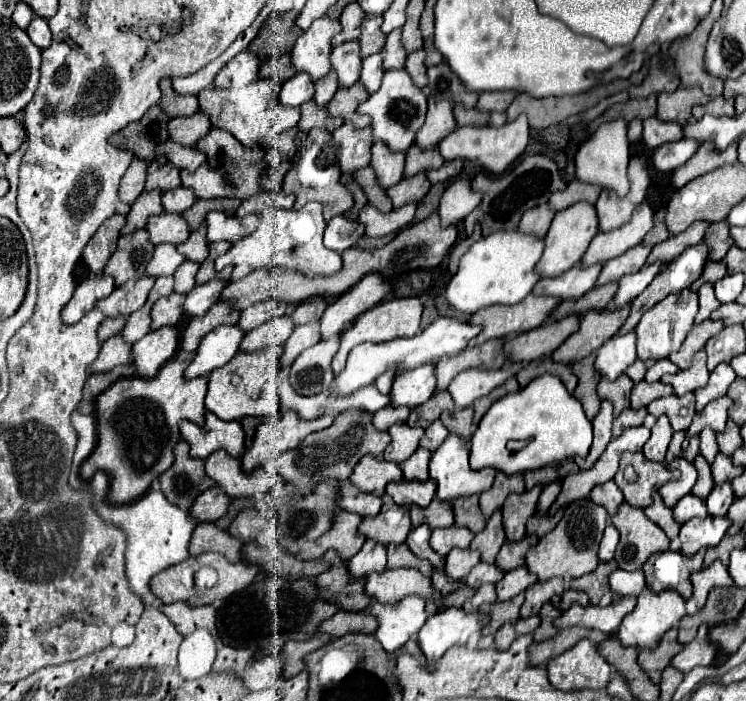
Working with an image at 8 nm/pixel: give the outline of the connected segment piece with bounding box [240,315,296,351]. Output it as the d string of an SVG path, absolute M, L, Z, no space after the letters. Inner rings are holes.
M288 315L270 319L264 325L256 327L254 331L246 333L240 351L258 351L258 349L264 349L270 345L282 345L292 335L294 327L296 325Z

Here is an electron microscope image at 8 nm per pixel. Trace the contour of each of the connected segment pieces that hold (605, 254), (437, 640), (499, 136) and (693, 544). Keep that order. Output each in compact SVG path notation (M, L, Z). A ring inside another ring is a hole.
M642 201L634 209L634 213L632 213L628 223L624 223L618 229L606 231L606 233L600 231L592 239L588 251L582 257L582 265L590 265L590 263L594 265L598 261L604 263L610 257L622 255L622 251L628 251L630 247L642 243L644 235L652 229L652 225L654 225L654 211L652 211L648 201Z
M446 607L434 613L418 633L420 649L428 661L438 661L450 647L466 645L470 635L480 633L490 617L482 613L466 613L462 607Z
M518 115L514 121L504 123L502 127L476 127L476 125L464 125L458 127L456 131L452 131L448 137L444 137L440 141L440 153L446 161L452 159L470 159L482 167L486 167L490 173L502 173L506 171L518 157L520 153L526 149L530 137L530 129L528 129L528 119L526 115Z
M704 517L704 519L692 519L686 521L680 529L680 551L686 555L696 553L702 547L714 547L722 541L730 527L728 517Z

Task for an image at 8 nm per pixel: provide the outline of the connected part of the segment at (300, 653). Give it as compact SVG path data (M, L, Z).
M316 633L314 637L306 639L306 641L290 641L284 647L284 657L286 657L286 665L282 671L284 679L290 679L294 675L298 675L306 665L304 665L304 657L320 647L324 647L326 643L330 643L332 639L326 633Z

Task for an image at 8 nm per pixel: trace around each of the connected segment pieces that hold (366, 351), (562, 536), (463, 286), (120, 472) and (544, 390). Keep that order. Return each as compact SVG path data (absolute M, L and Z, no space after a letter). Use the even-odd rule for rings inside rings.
M438 317L430 327L426 327L422 333L414 335L414 337L406 337L406 339L394 339L394 341L386 341L382 345L374 345L374 343L366 343L366 345L358 345L350 351L346 369L334 379L334 393L338 395L350 395L352 391L370 385L376 381L378 375L382 375L386 371L388 365L398 365L400 371L406 369L414 369L416 365L422 365L426 361L440 361L444 355L452 355L452 353L460 353L462 349L468 347L468 343L482 331L480 325L470 325L464 321L458 321L454 317Z
M590 497L572 501L560 523L544 535L528 553L526 553L526 565L532 573L538 575L540 581L550 577L582 577L598 567L598 543L602 539L602 533L608 523L608 513L604 507L592 503Z
M518 229L496 231L476 241L460 261L458 273L446 287L448 303L462 313L476 313L490 305L516 305L540 281L536 263L544 251L544 239Z
M192 357L168 361L156 377L122 377L98 397L98 445L80 469L84 479L96 471L106 471L112 477L110 501L136 501L142 497L154 479L174 463L174 445L180 441L178 423L182 419L204 425L204 397L208 377L188 379L184 375Z
M540 375L532 379L524 389L518 389L516 393L508 393L502 399L494 401L488 413L482 417L476 433L472 435L472 447L470 447L470 467L474 471L484 469L484 467L494 467L496 471L502 471L506 475L514 473L524 473L532 469L540 469L550 463L558 463L568 457L586 457L588 449L592 445L592 423L586 419L582 405L576 401L576 397L564 387L564 383L556 375ZM510 439L520 439L526 441L526 447L520 451L508 451L506 443Z

